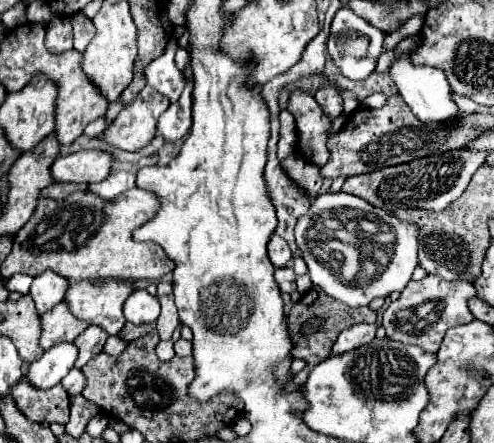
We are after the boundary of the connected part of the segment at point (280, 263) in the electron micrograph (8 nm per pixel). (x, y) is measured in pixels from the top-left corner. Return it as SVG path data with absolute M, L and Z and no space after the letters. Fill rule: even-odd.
M272 235L272 237L270 237L270 243L268 243L268 257L270 257L270 261L272 261L278 269L288 267L290 259L292 259L292 253L290 253L290 249L288 249L288 243L286 243L282 237Z

